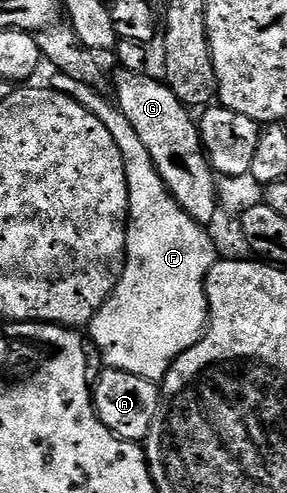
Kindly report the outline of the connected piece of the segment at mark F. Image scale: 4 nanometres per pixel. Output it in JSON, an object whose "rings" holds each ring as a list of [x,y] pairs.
{"rings":[[[56,72],[51,75],[51,89],[70,96],[85,106],[114,136],[118,152],[122,152],[124,175],[128,185],[128,244],[119,278],[112,295],[92,317],[90,342],[104,357],[103,365],[125,370],[134,376],[159,383],[179,354],[200,341],[208,324],[208,297],[204,281],[218,260],[207,229],[195,222],[174,200],[162,176],[150,160],[150,152],[142,144],[142,136],[134,132],[130,120],[111,97],[94,92],[82,80]]]}

